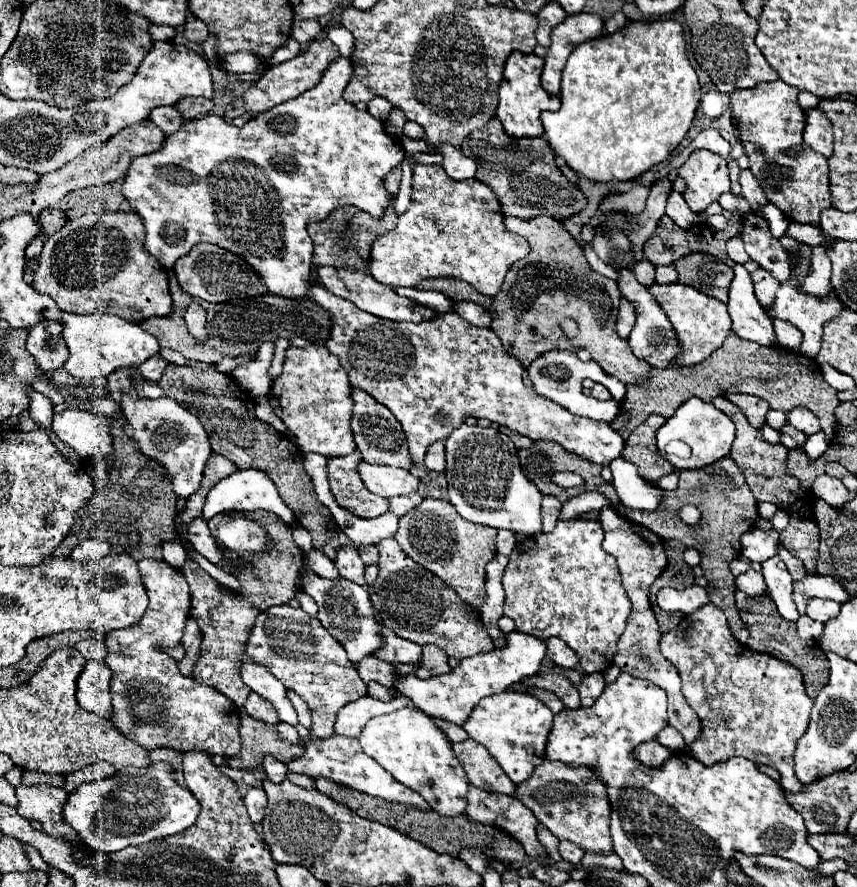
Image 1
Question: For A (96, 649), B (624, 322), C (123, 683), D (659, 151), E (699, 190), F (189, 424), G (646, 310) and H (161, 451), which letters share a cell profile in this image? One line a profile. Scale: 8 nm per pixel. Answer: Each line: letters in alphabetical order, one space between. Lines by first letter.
A
B
C
D
E
F H
G

